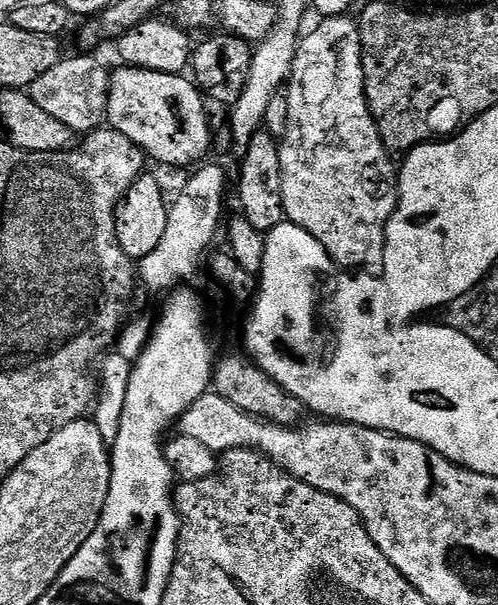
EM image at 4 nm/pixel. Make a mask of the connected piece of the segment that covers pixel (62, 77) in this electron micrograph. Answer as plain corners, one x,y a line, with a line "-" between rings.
79,55
59,62
49,73
45,73
32,83
29,93
49,117
57,117
73,133
90,133
104,126
107,118
107,102
111,96
111,76
108,68
103,68
95,59

